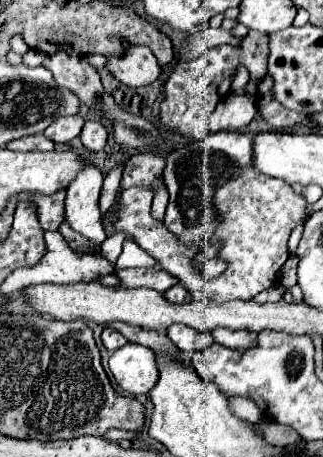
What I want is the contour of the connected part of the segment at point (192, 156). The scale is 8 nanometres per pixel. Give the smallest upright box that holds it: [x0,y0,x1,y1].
[43,52,307,303]

